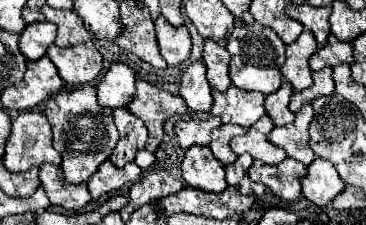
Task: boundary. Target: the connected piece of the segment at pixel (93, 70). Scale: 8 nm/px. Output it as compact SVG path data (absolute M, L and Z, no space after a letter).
M93 41L77 47L69 47L69 49L51 45L47 51L47 57L55 63L59 77L69 87L79 87L93 81L99 75L101 61L103 61Z

